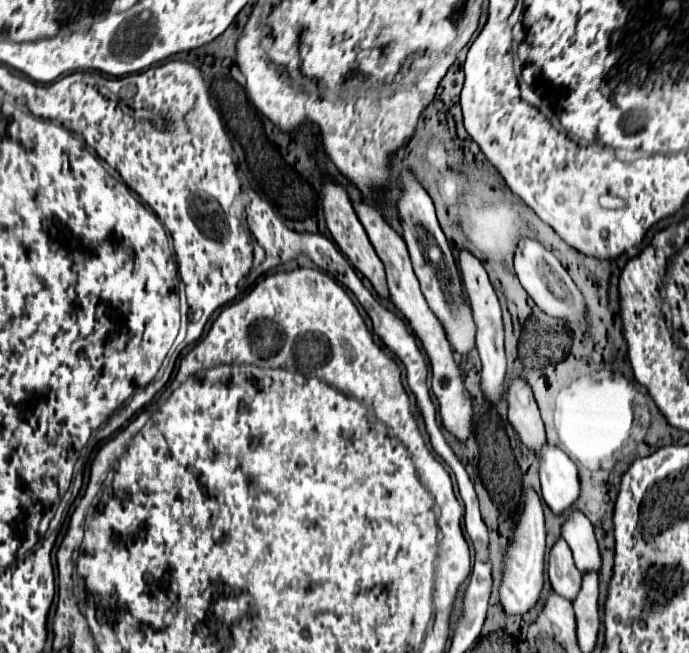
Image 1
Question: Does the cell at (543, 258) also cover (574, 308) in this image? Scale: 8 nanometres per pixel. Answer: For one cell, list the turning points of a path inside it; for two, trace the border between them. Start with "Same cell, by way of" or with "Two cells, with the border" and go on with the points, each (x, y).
Same cell, by way of (554, 286)

